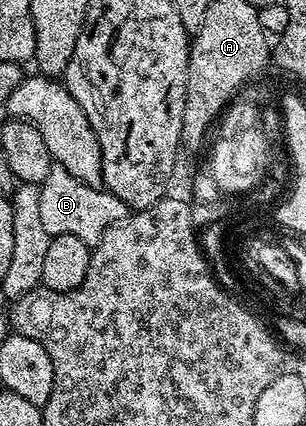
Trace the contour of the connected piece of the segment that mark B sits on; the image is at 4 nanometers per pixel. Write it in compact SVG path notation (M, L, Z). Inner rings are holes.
M58 165L52 166L49 177L40 186L40 211L44 229L51 237L72 235L88 245L98 243L110 227L122 223L129 215L129 208L110 191L90 187Z

